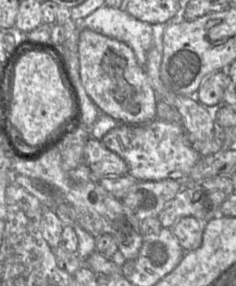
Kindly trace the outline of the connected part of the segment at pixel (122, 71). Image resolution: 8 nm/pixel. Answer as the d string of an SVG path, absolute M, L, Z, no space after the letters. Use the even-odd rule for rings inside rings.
M84 29L79 36L78 55L82 84L101 113L125 124L143 124L157 117L159 97L131 47L114 38Z

